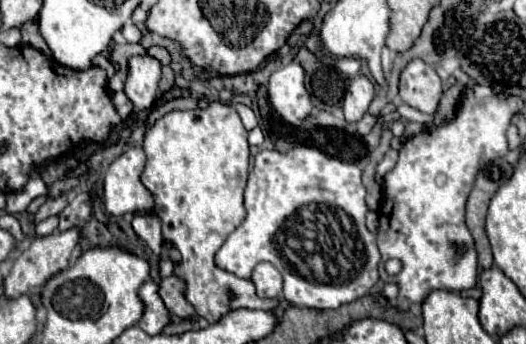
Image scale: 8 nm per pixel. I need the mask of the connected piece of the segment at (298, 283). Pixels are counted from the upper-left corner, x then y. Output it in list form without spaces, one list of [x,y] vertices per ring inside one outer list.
[[[295,146],[283,154],[277,150],[261,150],[255,156],[255,166],[249,172],[245,186],[245,208],[245,220],[229,234],[215,254],[215,262],[221,270],[241,278],[251,278],[253,268],[259,262],[271,262],[283,274],[285,300],[299,308],[317,310],[337,308],[363,298],[379,280],[377,264],[381,256],[375,236],[365,226],[365,186],[357,164],[341,162],[309,146]]]

